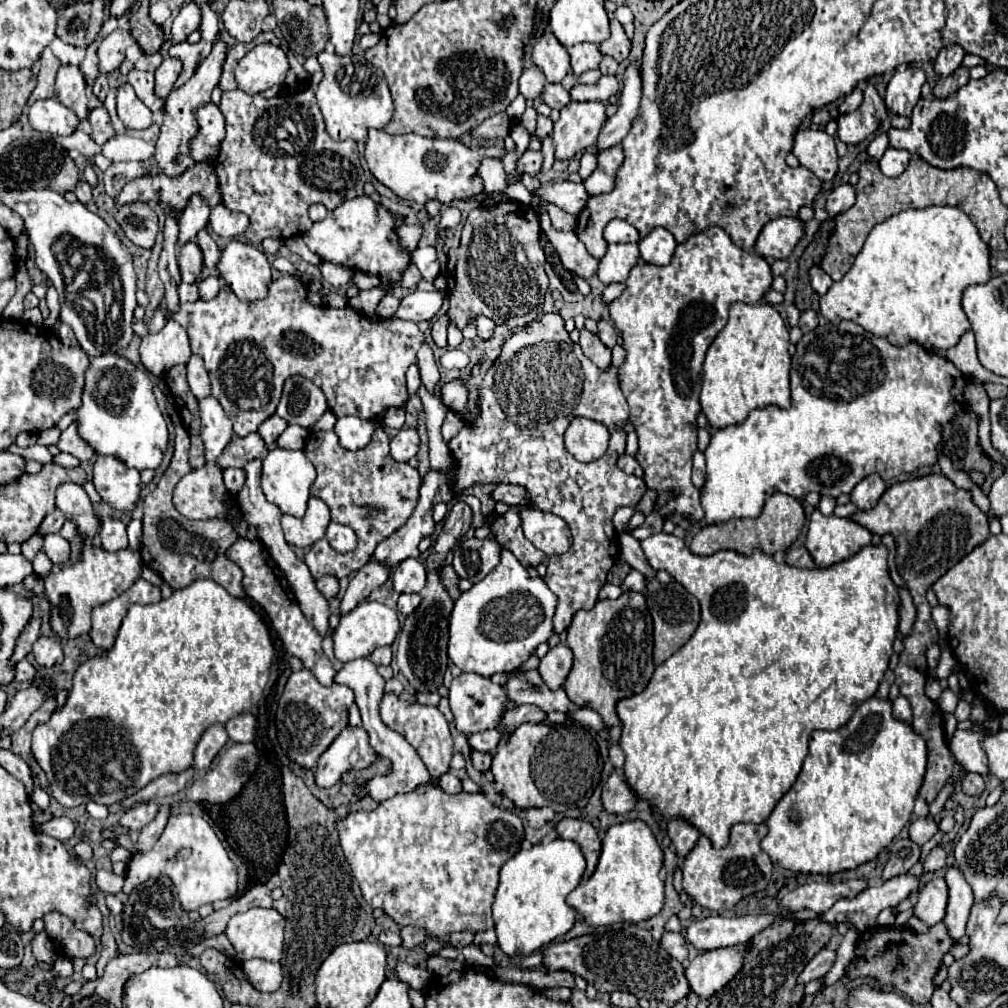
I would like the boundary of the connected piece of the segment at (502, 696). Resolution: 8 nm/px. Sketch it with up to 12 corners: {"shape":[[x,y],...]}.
{"shape":[[480,674],[450,686],[456,730],[470,736],[498,724],[506,690]]}

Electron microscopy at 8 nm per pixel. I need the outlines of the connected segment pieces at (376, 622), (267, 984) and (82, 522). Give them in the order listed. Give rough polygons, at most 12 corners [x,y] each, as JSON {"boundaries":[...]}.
{"boundaries":[[[370,600],[340,618],[334,656],[350,662],[392,644],[392,608]],[[248,960],[242,970],[260,992],[274,992],[282,968],[268,960]],[[58,486],[56,508],[76,522],[82,538],[100,532],[100,520],[82,486]]]}

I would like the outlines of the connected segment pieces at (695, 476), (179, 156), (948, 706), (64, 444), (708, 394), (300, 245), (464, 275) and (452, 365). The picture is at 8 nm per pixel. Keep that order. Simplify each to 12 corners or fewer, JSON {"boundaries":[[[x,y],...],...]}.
{"boundaries":[[[696,450],[692,484],[702,488],[706,476],[704,454]],[[216,42],[194,76],[164,104],[156,162],[176,178],[196,162],[196,110],[220,82],[226,44]],[[949,688],[937,700],[946,713],[954,713],[963,691],[959,695]],[[72,422],[58,442],[60,452],[90,460],[94,450],[78,436]],[[730,306],[700,406],[714,428],[790,406],[788,326]],[[300,236],[284,240],[290,252],[316,266],[322,262]],[[480,204],[448,252],[448,312],[520,328],[540,314],[548,276],[538,216]],[[446,350],[440,364],[450,370],[467,364],[469,358],[458,358],[458,350]]]}

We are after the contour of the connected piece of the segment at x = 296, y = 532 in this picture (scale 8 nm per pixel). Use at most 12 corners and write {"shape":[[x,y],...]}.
{"shape":[[320,498],[308,500],[302,518],[282,516],[286,542],[310,548],[324,538],[330,510]]}

